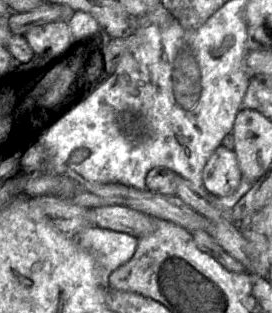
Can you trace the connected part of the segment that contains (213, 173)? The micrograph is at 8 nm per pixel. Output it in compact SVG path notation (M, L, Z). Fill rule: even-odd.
M220 145L210 156L203 169L203 184L215 197L226 197L239 187L242 172L235 150Z

